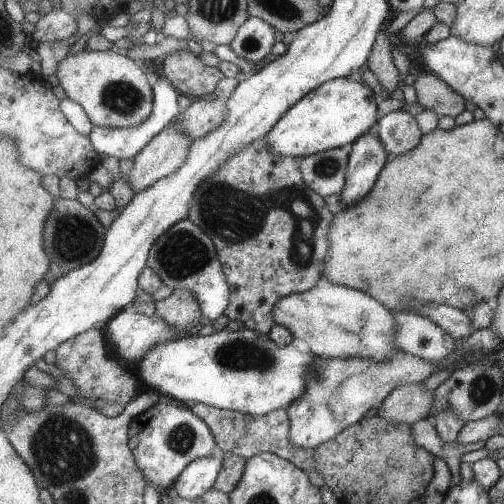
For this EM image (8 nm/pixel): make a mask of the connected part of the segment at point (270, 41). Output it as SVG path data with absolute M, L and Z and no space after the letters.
M250 17L239 29L230 48L243 60L261 62L272 52L275 42L278 41L277 29L259 17Z

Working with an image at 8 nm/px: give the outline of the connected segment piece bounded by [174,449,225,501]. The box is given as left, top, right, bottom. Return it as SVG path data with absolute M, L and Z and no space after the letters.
M218 449L211 456L201 456L191 462L174 484L178 498L195 501L203 492L211 490L223 468L225 454Z

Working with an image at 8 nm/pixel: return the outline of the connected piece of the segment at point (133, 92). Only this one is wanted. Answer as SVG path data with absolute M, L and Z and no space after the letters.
M83 49L70 54L59 64L56 77L66 96L85 108L94 126L135 128L154 111L154 84L141 62L112 50Z

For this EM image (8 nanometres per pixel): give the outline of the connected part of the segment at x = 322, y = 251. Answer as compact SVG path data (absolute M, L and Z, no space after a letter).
M267 136L255 140L251 146L247 146L245 150L241 150L239 154L235 154L231 160L227 160L227 164L223 164L213 176L209 176L198 191L195 192L194 199L191 200L191 208L189 212L189 219L199 225L199 228L210 233L218 248L219 258L222 260L223 268L227 273L227 280L231 283L231 302L225 314L229 316L230 320L238 320L244 324L245 329L251 329L261 334L269 335L276 325L275 316L273 312L275 306L286 298L286 296L294 295L295 293L309 291L319 282L322 277L322 267L327 260L327 254L331 250L330 232L335 222L335 213L329 209L329 204L325 202L323 196L307 186L302 172L303 158L295 158L295 156L275 156L275 152L271 152L271 148L267 148Z

